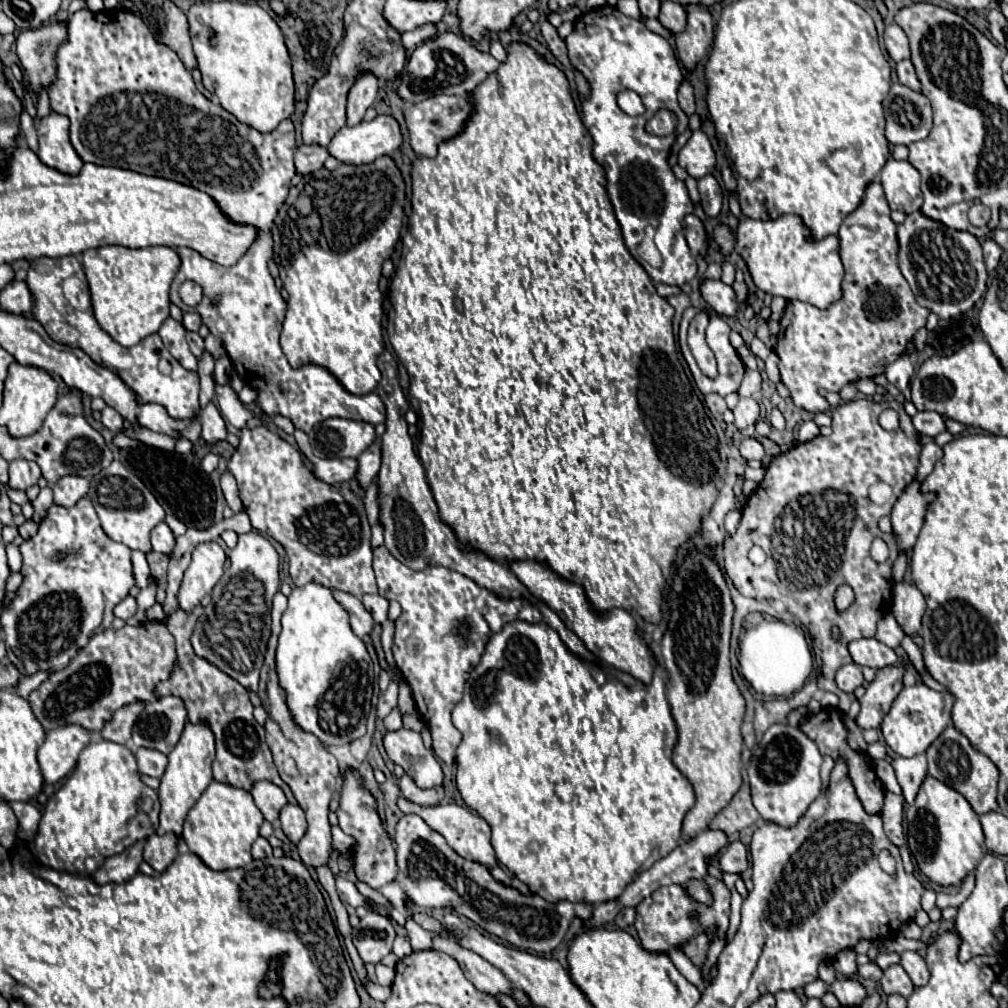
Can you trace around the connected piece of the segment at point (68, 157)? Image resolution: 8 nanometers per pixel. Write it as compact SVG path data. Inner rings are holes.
M49 112L39 126L39 150L37 156L43 164L65 172L65 174L77 174L83 166L83 160L77 156L73 144L69 142L69 118L61 116L57 112Z

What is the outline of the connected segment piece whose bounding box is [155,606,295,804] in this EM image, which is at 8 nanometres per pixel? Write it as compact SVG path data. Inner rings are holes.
M197 606L191 612L185 610L177 610L167 618L167 628L173 634L175 642L177 642L177 668L173 672L173 676L165 682L159 684L157 696L177 696L185 702L187 708L187 716L191 722L197 722L201 718L205 718L215 734L215 742L217 742L217 756L213 762L213 778L217 782L225 782L243 790L251 790L251 786L257 780L269 780L273 784L277 784L287 800L291 804L295 804L295 796L291 792L291 788L281 780L271 750L265 742L265 728L253 718L253 704L249 700L247 690L237 684L237 680L233 680L231 676L227 676L225 672L221 672L219 668L215 668L213 664L209 664L207 660L195 656L189 636L193 632L193 626L199 618L199 614L203 612L201 606Z

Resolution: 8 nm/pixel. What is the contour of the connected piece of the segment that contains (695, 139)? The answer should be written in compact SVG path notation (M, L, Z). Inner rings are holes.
M695 130L687 144L681 148L679 166L685 168L687 174L697 180L705 174L711 174L711 170L715 168L715 152L711 148L709 138L701 130Z

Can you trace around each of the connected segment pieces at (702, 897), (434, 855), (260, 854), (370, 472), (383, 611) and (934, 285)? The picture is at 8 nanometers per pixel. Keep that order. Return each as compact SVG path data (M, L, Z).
M689 880L685 888L687 888L689 896L693 896L695 900L699 900L699 902L705 902L705 904L711 904L711 894L707 892L707 888L705 888L703 880Z
M405 814L399 820L393 840L397 844L399 876L393 882L385 884L381 888L381 894L395 908L401 908L407 898L413 902L415 908L421 908L421 910L423 908L445 908L445 906L449 906L457 914L463 914L469 920L473 920L475 924L479 924L483 930L487 930L487 932L491 932L491 934L507 940L511 946L521 948L521 950L531 950L531 952L537 952L537 954L549 954L551 950L555 950L557 944L565 938L565 932L569 928L569 922L575 916L585 918L585 920L589 920L589 916L593 916L593 910L587 904L571 904L567 900L561 900L561 902L551 904L551 902L543 900L541 896L523 896L515 888L509 888L509 886L499 884L485 866L461 858L455 850L449 848L447 840L439 832L435 832L433 828L429 828L429 824L425 824L425 820L421 820L415 814Z
M259 838L253 843L251 853L253 859L264 859L273 855L273 848Z
M377 438L371 444L371 448L367 448L357 460L359 460L357 480L363 488L367 488L371 484L371 480L377 476L379 468L381 468L381 438Z
M365 594L361 602L371 612L371 616L375 618L377 624L383 624L387 620L387 612L389 612L389 600L387 598L383 598L379 594Z
M913 212L913 214L907 214L905 222L897 226L897 240L899 240L897 260L899 260L901 274L909 282L917 304L929 308L933 314L937 314L939 320L947 320L947 318L953 318L953 316L959 316L959 314L971 310L975 306L975 302L985 294L987 270L983 264L981 244L973 234L949 230L945 224L939 224L935 220L921 216L919 212Z

